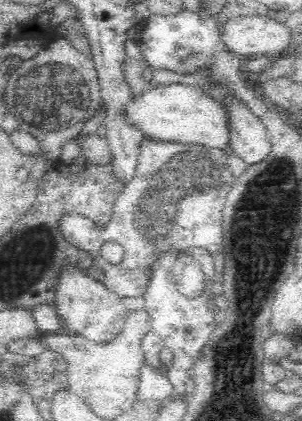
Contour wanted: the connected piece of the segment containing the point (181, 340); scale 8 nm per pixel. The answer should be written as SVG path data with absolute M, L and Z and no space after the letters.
M203 251L197 253L197 263L204 270L205 287L204 292L198 298L187 298L182 296L176 288L172 269L176 261L175 252L165 252L160 255L160 258L152 263L150 269L150 278L146 285L145 297L141 300L141 306L150 315L151 329L155 335L161 338L164 347L168 348L173 355L171 367L169 367L169 381L175 389L175 393L185 395L186 381L189 379L189 367L193 365L193 361L197 361L201 347L209 341L209 337L217 328L217 320L213 313L213 309L207 309L207 301L209 301L212 291L215 288L214 277L214 259L211 253Z

